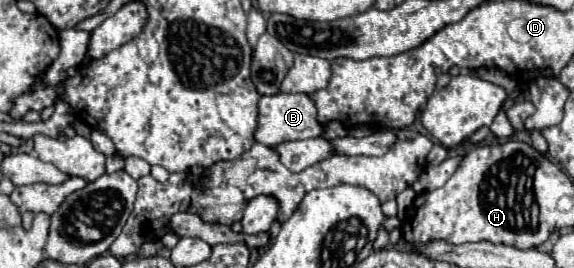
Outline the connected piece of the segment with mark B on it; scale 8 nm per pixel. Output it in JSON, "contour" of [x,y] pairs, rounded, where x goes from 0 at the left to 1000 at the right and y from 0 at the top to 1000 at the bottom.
{"contour":[[[486,347],[472,362],[451,369],[451,466],[444,489],[444,519],[458,541],[483,549],[497,526],[517,519],[545,519],[563,504],[563,466],[552,451],[549,377],[531,347]]]}

